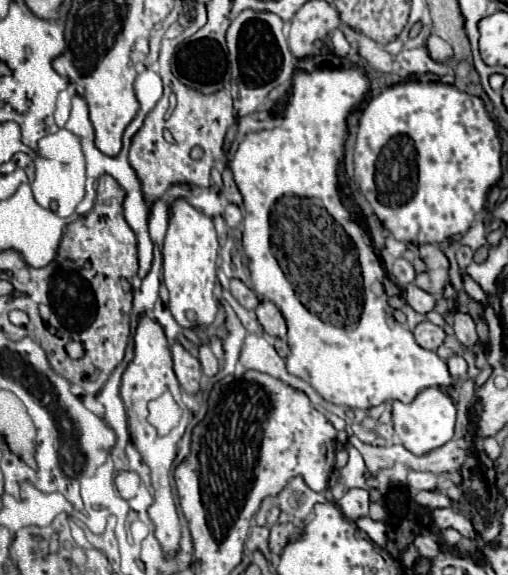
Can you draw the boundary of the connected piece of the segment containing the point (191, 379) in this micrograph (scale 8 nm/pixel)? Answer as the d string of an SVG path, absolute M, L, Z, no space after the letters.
M175 342L171 346L173 352L173 368L177 374L177 380L181 382L183 390L187 390L189 394L195 394L199 390L199 380L201 380L201 364L199 360L187 352L179 342Z

